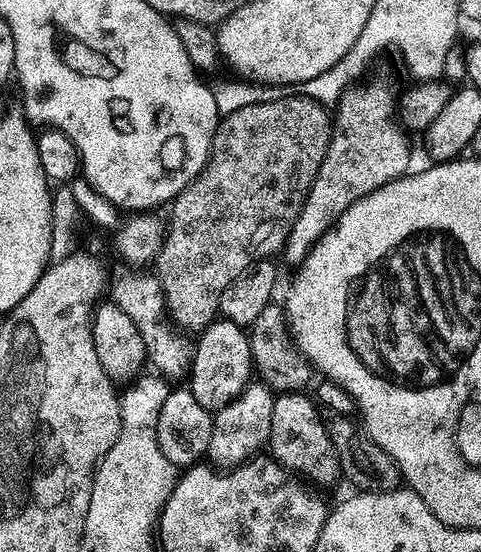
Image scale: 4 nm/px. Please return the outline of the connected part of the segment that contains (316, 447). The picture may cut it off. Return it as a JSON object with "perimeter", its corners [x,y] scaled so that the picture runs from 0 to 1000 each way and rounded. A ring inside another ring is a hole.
{"perimeter":[[[628,710],[572,716],[557,819],[597,855],[617,859],[647,879],[694,877],[707,870],[703,824],[694,821],[694,810],[678,784],[672,755],[661,755],[663,734],[647,719],[644,725]]]}

